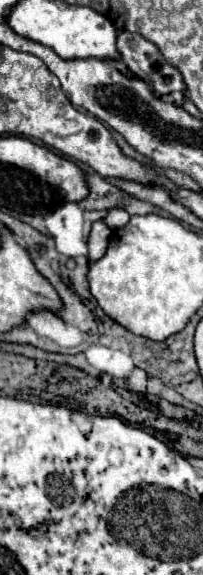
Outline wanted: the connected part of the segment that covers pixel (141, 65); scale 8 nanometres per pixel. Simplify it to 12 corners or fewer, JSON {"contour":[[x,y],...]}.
{"contour":[[118,32],[128,70],[154,92],[184,92],[180,72],[140,34]]}

